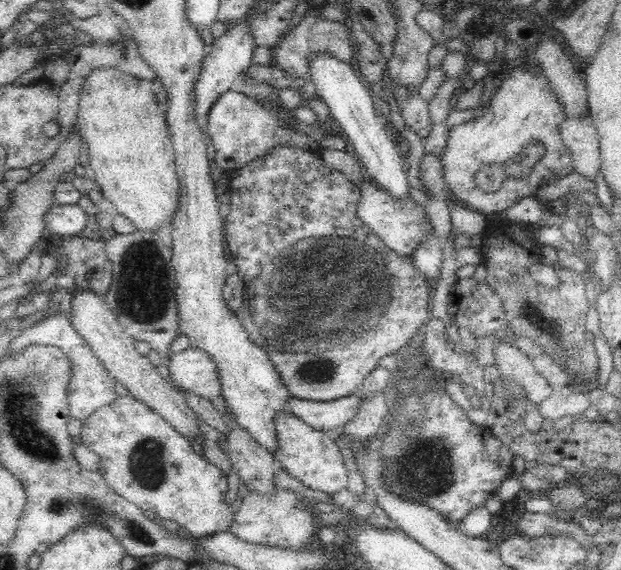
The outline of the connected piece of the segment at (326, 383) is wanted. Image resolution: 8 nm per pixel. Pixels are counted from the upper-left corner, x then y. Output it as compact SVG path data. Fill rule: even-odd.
M278 144L266 156L256 158L246 166L240 166L230 172L229 181L230 187L227 193L231 196L231 209L223 220L223 234L229 258L235 262L238 274L244 279L246 312L241 317L242 326L246 329L249 339L266 351L282 379L282 384L293 398L327 402L349 396L364 385L364 379L374 370L381 358L396 354L402 346L413 343L421 336L424 325L431 317L432 288L425 276L413 266L411 255L402 256L388 248L383 240L357 217L356 209L361 197L360 187L356 187L344 173L326 166L323 158L314 152ZM330 244L334 244L336 248L332 250L334 254L330 254L328 250Z

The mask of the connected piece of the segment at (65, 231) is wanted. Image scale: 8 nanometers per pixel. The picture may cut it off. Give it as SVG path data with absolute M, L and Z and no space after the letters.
M59 204L49 208L45 216L45 228L52 234L78 236L84 228L88 215L76 204Z

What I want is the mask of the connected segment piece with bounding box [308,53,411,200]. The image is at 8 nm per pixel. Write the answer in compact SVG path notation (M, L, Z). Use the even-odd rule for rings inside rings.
M313 53L308 62L308 76L315 84L317 94L328 105L338 123L338 129L349 142L350 151L359 160L364 173L370 176L372 183L390 196L402 200L411 198L406 171L402 169L405 157L397 149L386 121L376 115L370 87L356 73L350 64L324 53Z

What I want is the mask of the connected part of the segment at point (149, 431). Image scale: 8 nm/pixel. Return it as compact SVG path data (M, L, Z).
M131 395L118 398L113 404L96 410L86 421L78 439L90 452L100 457L100 473L105 483L116 494L123 496L144 512L160 516L180 525L191 537L204 537L229 531L236 520L232 502L225 500L228 492L227 477L206 458L193 450L192 444L152 408L134 399Z

